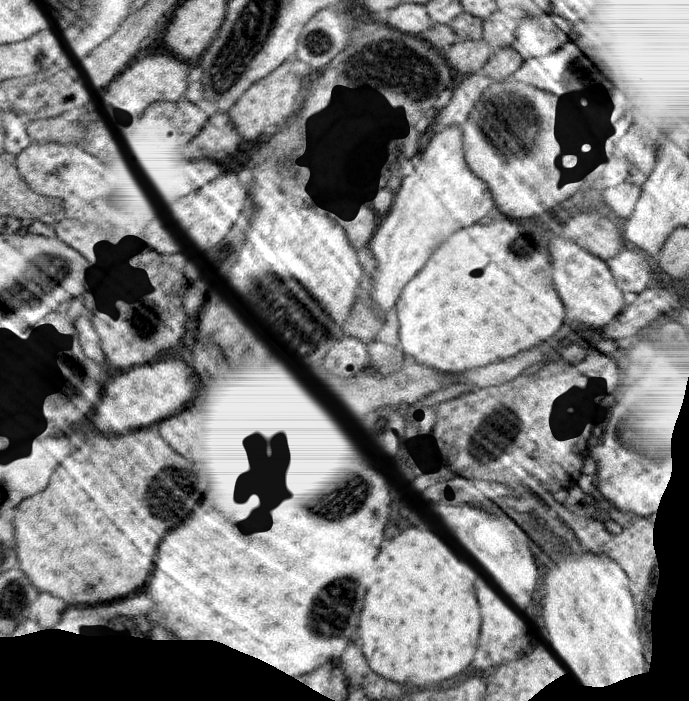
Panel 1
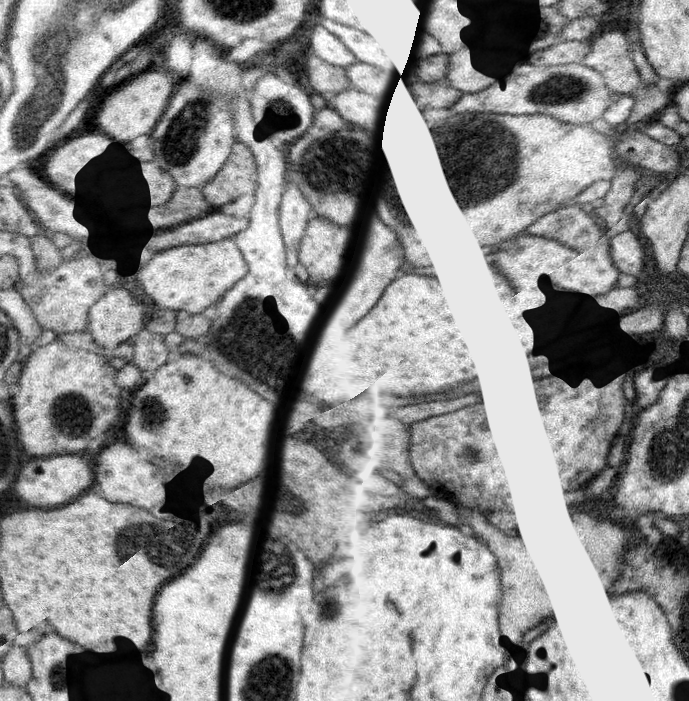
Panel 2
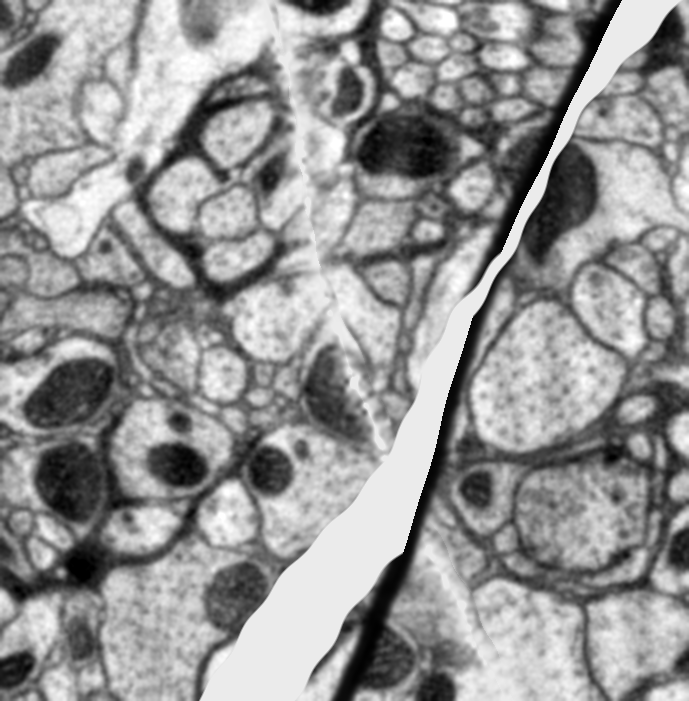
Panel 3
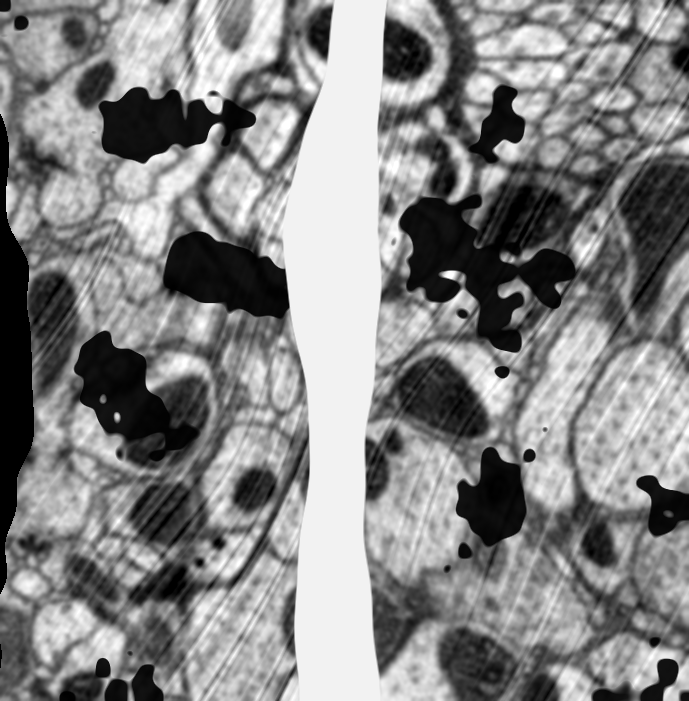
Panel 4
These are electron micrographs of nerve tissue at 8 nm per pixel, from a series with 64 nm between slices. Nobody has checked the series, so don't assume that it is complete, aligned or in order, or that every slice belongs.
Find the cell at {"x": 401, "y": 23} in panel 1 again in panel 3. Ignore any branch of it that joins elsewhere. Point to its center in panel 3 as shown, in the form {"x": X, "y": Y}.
{"x": 413, "y": 82}

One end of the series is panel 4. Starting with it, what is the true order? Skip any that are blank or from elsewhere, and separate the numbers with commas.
4, 3, 2, 1

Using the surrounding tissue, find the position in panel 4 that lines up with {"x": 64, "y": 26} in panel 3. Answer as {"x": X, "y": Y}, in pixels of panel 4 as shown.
{"x": 129, "y": 37}

